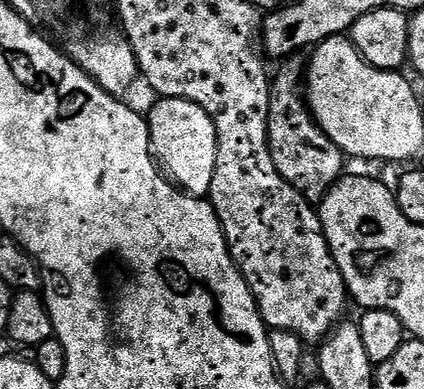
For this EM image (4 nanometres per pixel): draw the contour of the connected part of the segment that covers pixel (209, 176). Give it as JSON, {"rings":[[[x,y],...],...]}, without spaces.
{"rings":[[[160,98],[146,119],[152,150],[159,167],[190,196],[208,196],[214,182],[214,162],[218,158],[218,142],[210,114],[189,100]]]}

